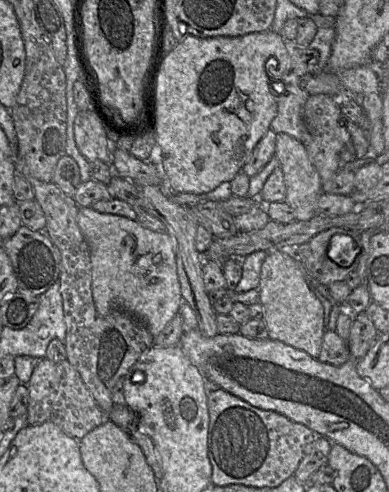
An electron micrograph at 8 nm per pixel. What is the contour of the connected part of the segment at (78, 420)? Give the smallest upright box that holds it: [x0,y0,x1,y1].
[25,357,108,441]

